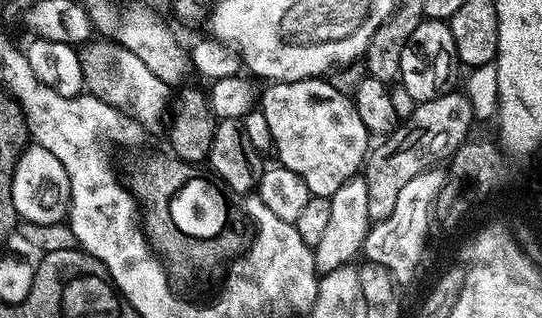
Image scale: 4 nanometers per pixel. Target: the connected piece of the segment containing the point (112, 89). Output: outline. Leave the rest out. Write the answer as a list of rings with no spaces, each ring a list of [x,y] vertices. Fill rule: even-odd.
[[[103,40],[95,41],[84,45],[79,55],[86,93],[99,97],[105,104],[134,116],[146,128],[157,125],[162,118],[164,121],[169,110],[169,87],[161,80],[157,80],[157,76],[153,76],[153,72],[145,68],[145,60],[133,56],[133,52],[124,50],[118,44],[108,44]]]

